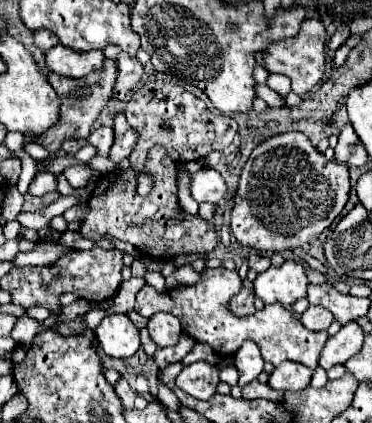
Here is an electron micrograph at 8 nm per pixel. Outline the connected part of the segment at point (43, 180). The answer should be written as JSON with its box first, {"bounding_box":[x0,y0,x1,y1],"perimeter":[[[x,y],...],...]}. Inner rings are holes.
{"bounding_box":[30,172,58,196],"perimeter":[[[38,172],[36,174],[36,178],[34,178],[34,182],[30,184],[30,194],[32,196],[44,196],[44,194],[48,194],[48,192],[56,192],[58,190],[58,180],[56,180],[56,174],[52,174],[52,172]]]}

